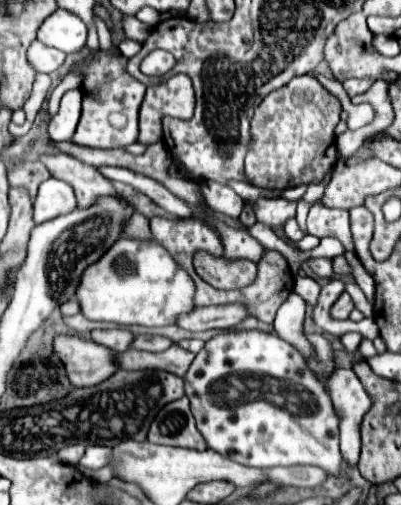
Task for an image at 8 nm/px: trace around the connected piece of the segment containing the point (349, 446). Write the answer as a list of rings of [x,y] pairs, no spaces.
[[[336,369],[328,379],[328,391],[340,421],[340,451],[348,465],[356,465],[360,455],[360,425],[366,411],[370,411],[372,397],[352,369]]]

